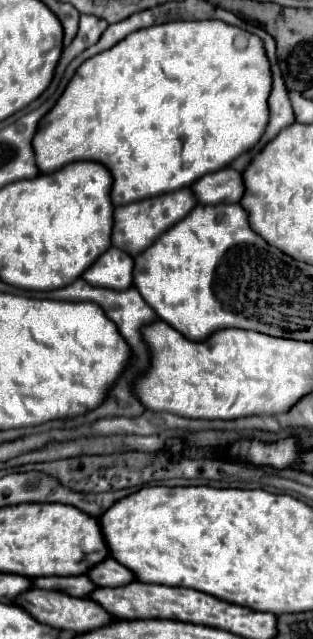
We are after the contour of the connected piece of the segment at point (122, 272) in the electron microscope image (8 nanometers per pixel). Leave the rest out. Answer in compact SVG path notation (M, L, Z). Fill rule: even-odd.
M109 248L83 272L83 280L91 286L125 290L127 286L131 286L133 280L131 270L133 258L119 248Z

